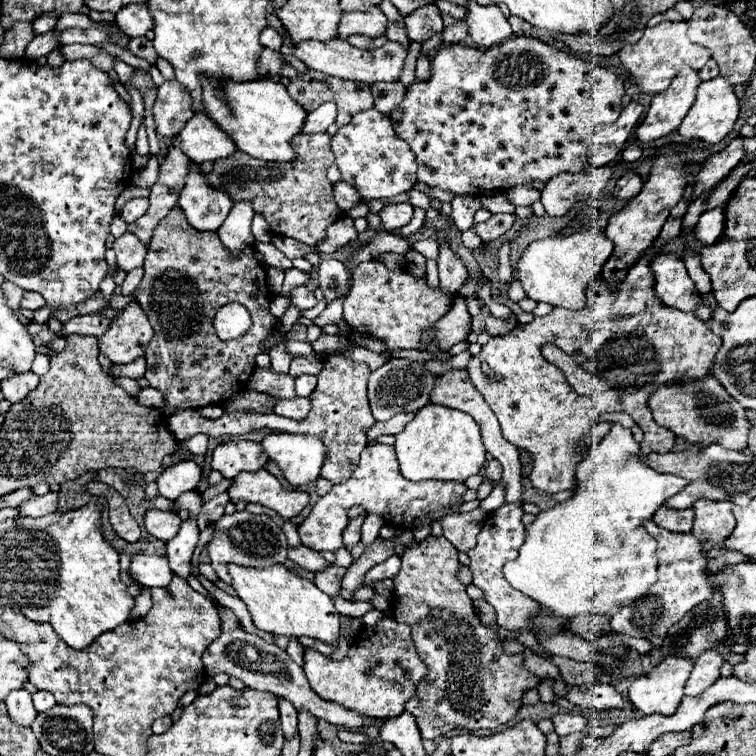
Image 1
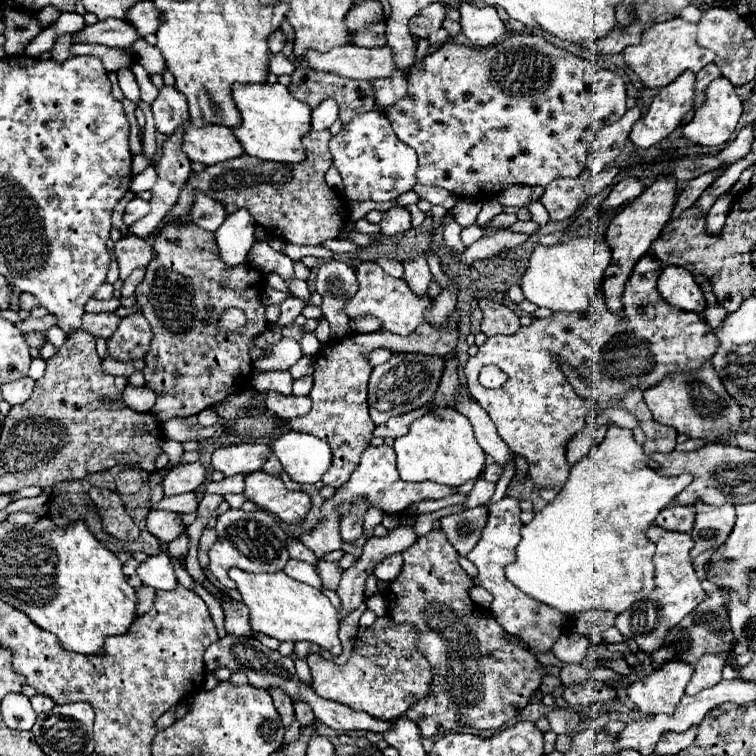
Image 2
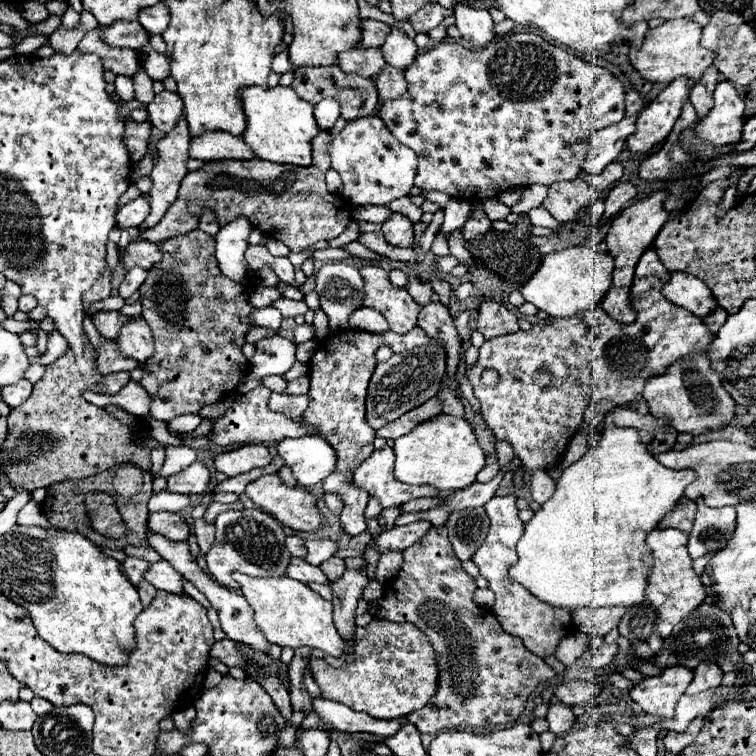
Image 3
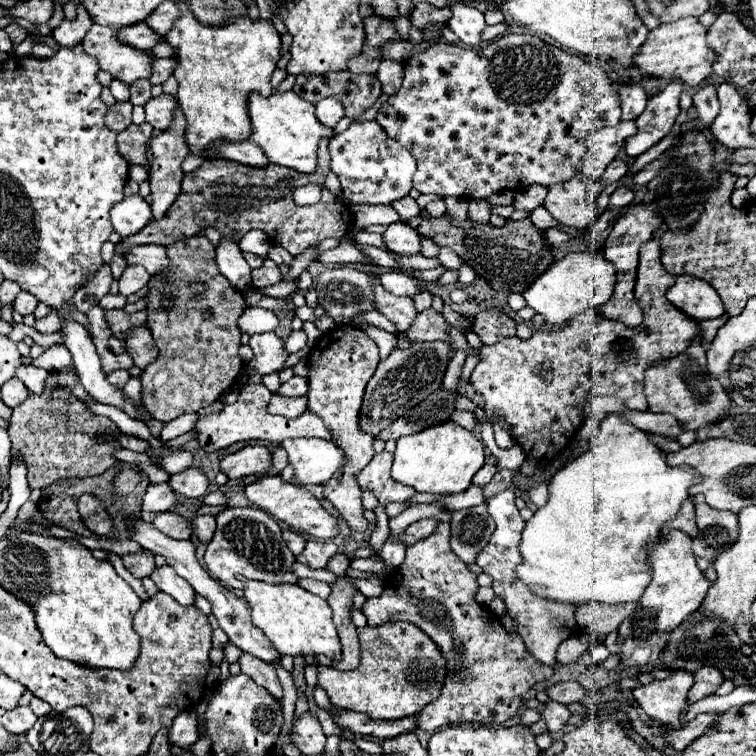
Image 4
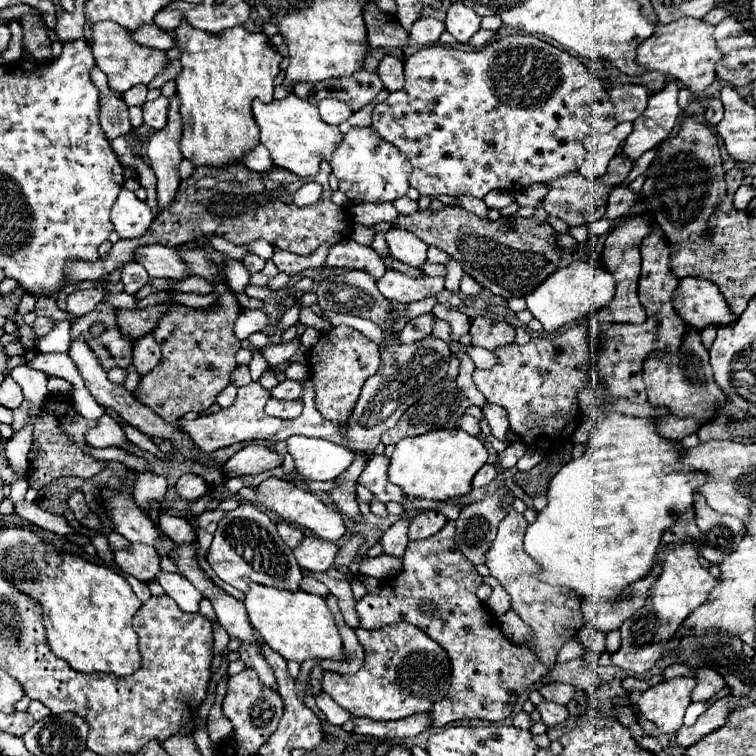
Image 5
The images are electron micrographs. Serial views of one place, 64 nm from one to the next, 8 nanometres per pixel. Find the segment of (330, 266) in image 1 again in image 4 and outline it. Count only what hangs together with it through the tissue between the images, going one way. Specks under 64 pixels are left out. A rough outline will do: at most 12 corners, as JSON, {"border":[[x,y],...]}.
{"border":[[328,268],[318,304],[336,318],[372,310],[366,272]]}

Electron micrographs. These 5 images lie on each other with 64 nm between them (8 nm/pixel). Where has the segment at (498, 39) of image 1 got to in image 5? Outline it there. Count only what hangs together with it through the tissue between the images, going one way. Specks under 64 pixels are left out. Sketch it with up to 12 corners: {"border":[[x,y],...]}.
{"border":[[454,2],[446,30],[462,44],[480,30],[482,18]]}

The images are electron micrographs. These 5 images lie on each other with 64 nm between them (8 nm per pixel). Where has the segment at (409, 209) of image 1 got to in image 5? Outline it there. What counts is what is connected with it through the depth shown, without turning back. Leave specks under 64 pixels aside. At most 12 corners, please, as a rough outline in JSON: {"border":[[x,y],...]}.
{"border":[[402,228],[386,232],[390,254],[420,268],[426,262],[426,244]]}

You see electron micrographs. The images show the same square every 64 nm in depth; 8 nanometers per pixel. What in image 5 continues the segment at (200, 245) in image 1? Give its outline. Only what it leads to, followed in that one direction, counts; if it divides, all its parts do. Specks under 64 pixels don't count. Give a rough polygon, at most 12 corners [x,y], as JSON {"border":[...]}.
{"border":[[200,244],[176,248],[214,286],[208,308],[166,302],[160,364],[134,396],[164,422],[230,384],[242,308]]}

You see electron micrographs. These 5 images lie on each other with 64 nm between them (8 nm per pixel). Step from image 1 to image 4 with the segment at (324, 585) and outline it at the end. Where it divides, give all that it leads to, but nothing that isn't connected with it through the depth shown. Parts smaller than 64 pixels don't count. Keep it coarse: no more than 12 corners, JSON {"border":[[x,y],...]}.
{"border":[[342,552],[334,554],[326,570],[342,576],[350,558]]}

